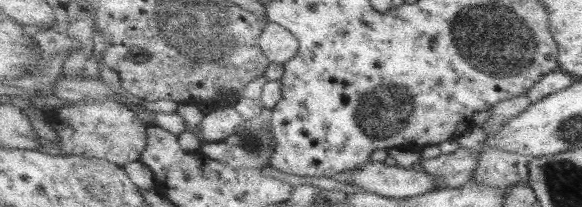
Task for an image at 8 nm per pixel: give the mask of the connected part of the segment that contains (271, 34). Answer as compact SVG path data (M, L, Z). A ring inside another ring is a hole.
M270 21L263 33L262 49L272 62L286 65L298 56L300 41L287 27Z

